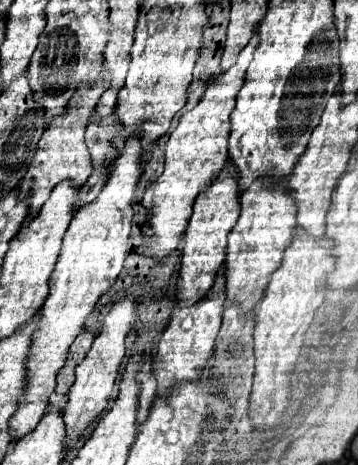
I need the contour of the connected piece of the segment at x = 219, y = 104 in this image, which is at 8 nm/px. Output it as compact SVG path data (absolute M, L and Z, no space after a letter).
M258 28L252 34L252 40L242 48L238 54L236 64L222 72L214 74L206 80L206 90L200 98L200 102L182 114L178 120L176 130L170 134L166 142L166 162L164 162L164 172L158 176L156 182L152 182L144 194L144 208L150 212L148 222L150 222L150 234L144 240L144 248L148 256L154 258L164 258L172 250L180 246L180 234L186 230L188 218L192 214L192 204L194 198L210 184L214 174L224 166L228 158L228 134L230 134L230 112L236 106L236 94L242 88L246 68L254 56L254 48L260 42L260 32Z

